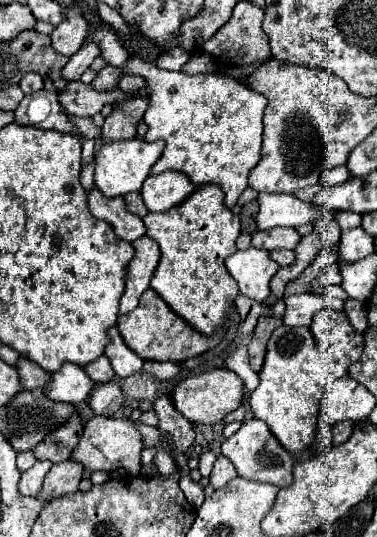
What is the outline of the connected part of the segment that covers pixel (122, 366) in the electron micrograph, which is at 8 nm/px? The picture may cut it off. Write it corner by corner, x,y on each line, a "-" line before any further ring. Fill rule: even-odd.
113,326
107,336
111,338
111,342
105,348
105,356
111,360
111,366
113,366
115,374
121,376
121,378
127,378
135,372
141,372
143,370
143,360
133,350
129,350
125,346
119,330

